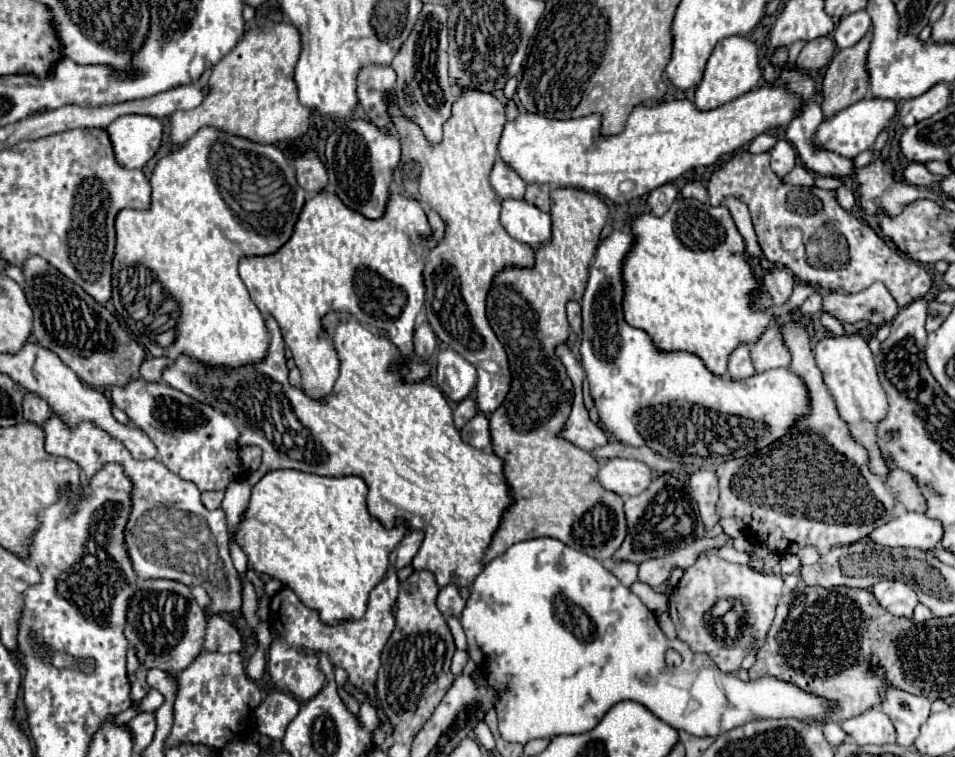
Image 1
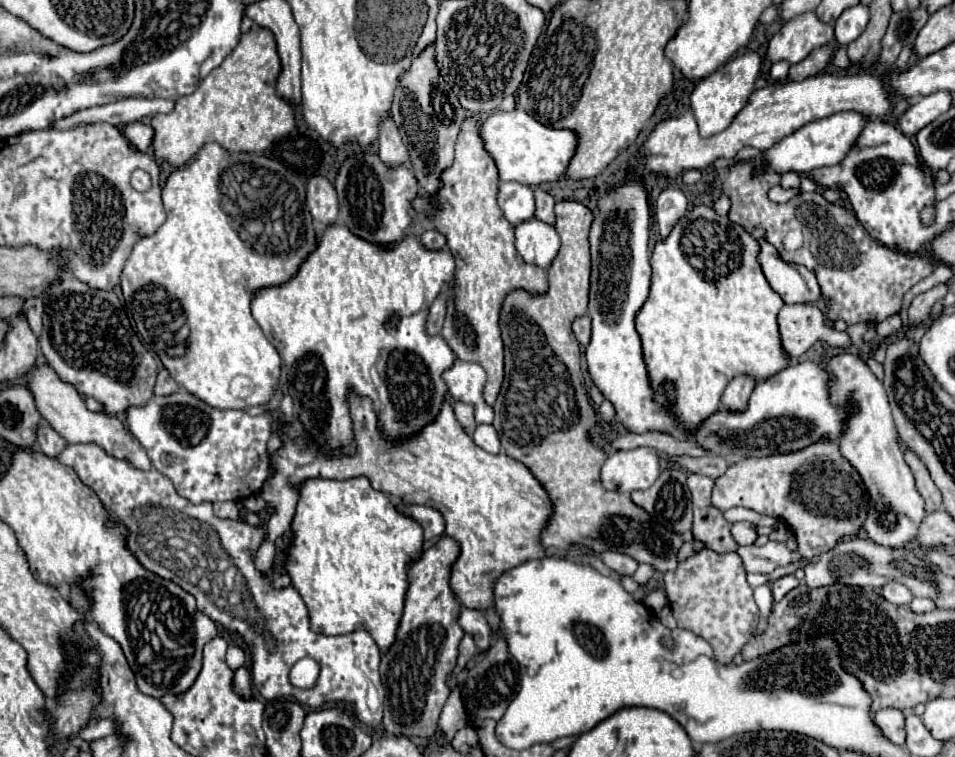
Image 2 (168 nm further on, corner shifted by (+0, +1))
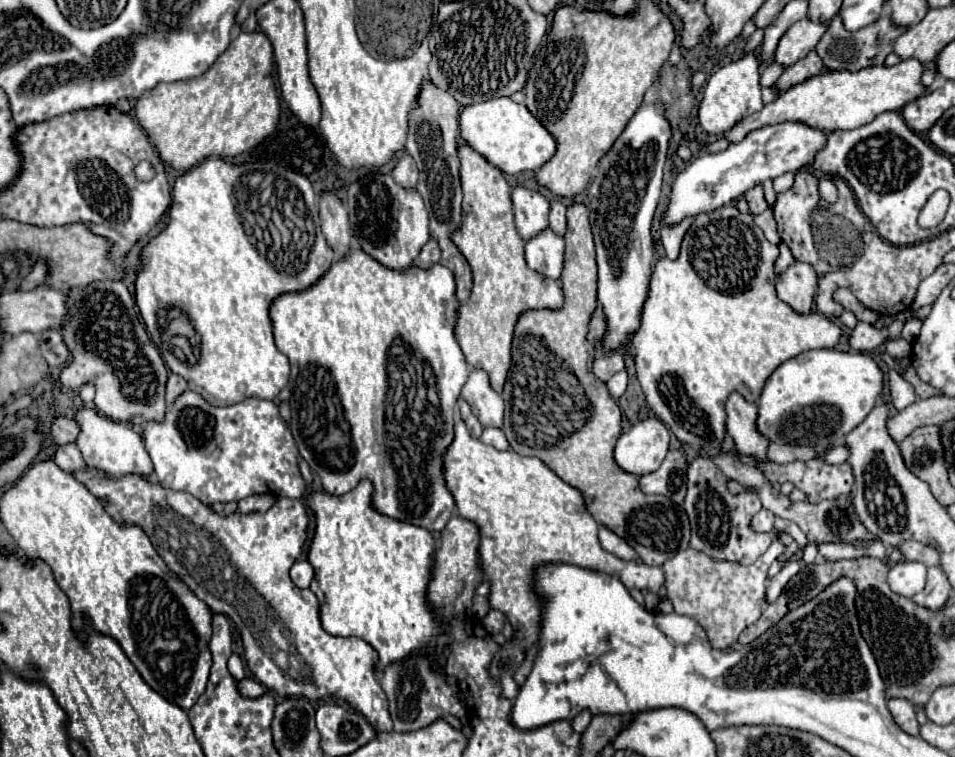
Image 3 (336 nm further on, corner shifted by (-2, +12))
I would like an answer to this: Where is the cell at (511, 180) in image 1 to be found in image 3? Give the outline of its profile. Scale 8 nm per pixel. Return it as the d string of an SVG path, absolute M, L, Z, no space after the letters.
M515 185L511 189L511 201L515 213L515 227L525 241L535 237L541 229L549 225L547 221L549 203L539 191Z

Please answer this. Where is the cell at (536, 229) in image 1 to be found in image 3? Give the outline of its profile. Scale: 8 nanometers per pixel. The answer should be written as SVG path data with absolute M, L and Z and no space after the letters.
M547 227L543 229L543 233L531 237L531 241L525 243L525 261L533 271L559 281L563 267L563 249L563 237Z

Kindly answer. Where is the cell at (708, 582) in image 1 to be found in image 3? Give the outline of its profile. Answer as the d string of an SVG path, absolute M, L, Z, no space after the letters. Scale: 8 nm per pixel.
M773 543L753 565L739 565L735 561L715 561L689 547L663 565L667 599L673 603L675 613L693 617L705 629L713 649L731 649L739 633L759 619L765 603L767 569L783 549L783 543Z

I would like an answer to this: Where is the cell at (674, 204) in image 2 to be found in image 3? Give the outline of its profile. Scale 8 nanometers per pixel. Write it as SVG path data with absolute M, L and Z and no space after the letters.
M685 217L679 225L663 225L661 227L661 243L665 247L665 253L669 259L675 259L679 255L679 247L681 247L681 239L685 235L685 231L691 225L691 217Z

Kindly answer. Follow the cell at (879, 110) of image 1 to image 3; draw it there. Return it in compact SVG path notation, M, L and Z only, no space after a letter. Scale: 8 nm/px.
M785 121L751 131L741 143L731 143L721 153L707 153L693 159L687 163L685 173L679 173L673 181L673 191L663 221L673 225L687 215L695 217L703 211L713 211L729 201L739 199L753 185L775 179L787 171L795 173L807 163L813 163L815 153L823 149L823 141L827 141L827 133L821 129L811 129L801 121Z

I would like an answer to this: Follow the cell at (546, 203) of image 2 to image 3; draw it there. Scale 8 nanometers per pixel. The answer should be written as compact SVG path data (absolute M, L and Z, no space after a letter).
M551 199L551 211L549 211L549 227L563 235L567 229L567 221L565 221L565 203L561 199Z

